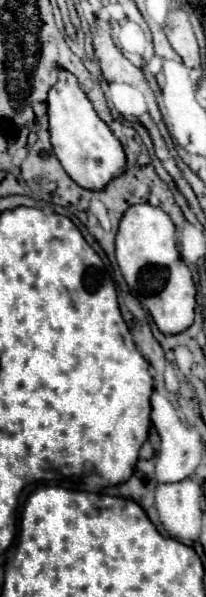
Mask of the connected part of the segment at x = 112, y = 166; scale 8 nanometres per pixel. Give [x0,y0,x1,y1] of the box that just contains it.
[48,71,126,191]

